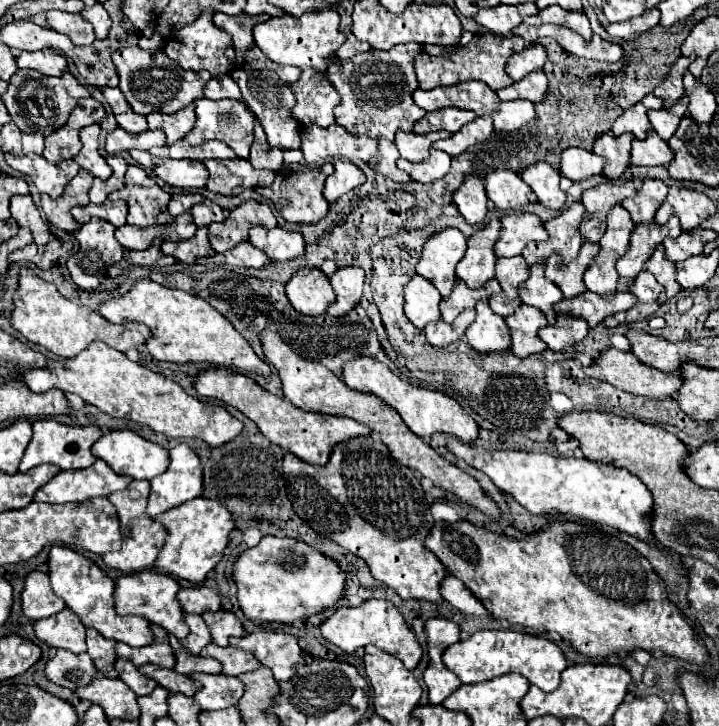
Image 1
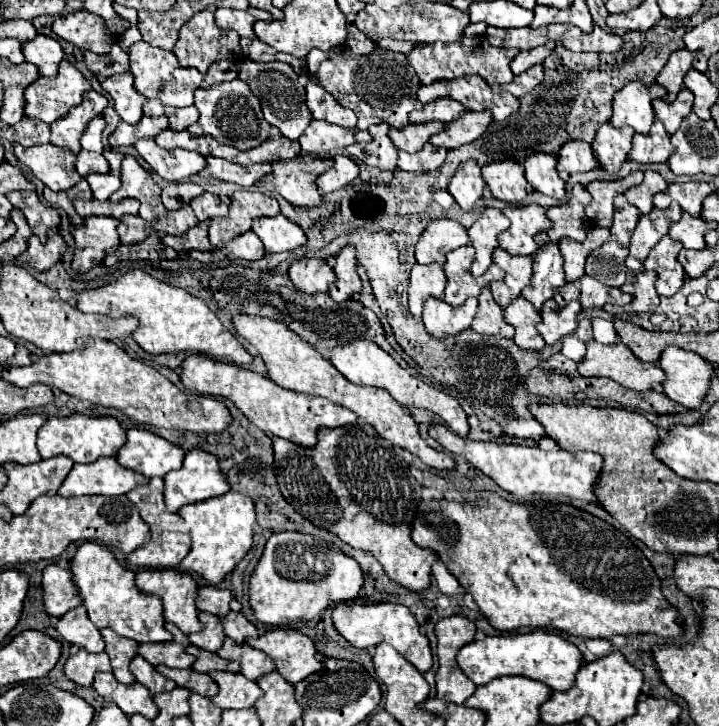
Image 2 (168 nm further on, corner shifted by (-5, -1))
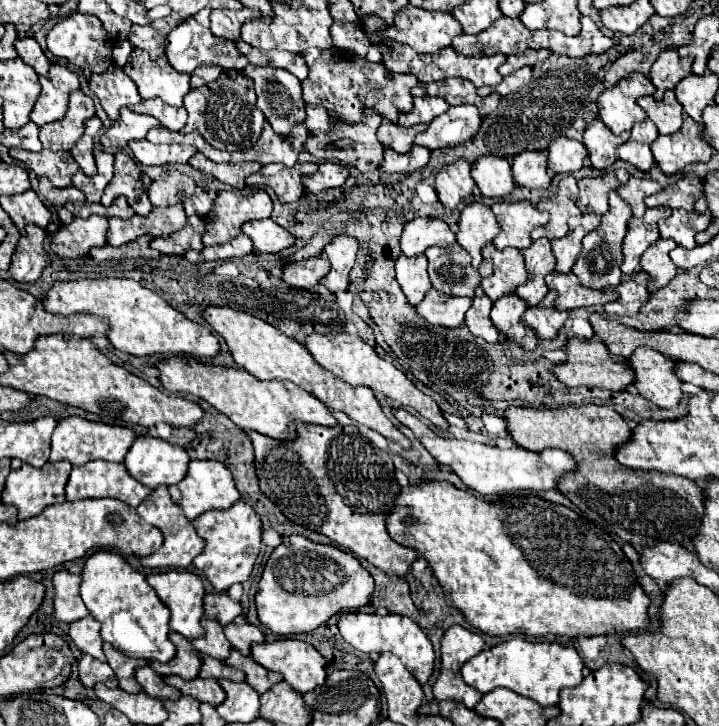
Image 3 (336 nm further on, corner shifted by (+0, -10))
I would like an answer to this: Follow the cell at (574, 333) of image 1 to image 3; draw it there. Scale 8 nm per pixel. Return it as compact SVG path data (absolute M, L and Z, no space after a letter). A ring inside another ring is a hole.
M548 293L538 307L530 307L524 313L524 323L532 327L538 335L538 339L556 339L560 329L564 327L570 311L556 311L554 309L554 297L556 293Z

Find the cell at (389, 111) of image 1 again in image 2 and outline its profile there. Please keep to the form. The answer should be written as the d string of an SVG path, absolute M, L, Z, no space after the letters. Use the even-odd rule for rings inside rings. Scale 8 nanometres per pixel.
M345 44L335 50L311 50L307 54L307 78L317 80L325 92L329 92L341 106L357 114L357 128L367 130L371 124L387 122L391 128L401 128L409 124L409 112L421 108L417 100L419 78L409 66L405 54L391 50L373 50L367 56L353 54Z

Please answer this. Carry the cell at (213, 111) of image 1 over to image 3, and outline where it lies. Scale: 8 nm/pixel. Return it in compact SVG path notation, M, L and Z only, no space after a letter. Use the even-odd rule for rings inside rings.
M224 71L220 79L200 89L192 89L184 97L184 107L188 111L188 123L184 133L200 133L214 149L224 151L246 151L260 137L264 115L256 109L256 93L252 81L242 71Z

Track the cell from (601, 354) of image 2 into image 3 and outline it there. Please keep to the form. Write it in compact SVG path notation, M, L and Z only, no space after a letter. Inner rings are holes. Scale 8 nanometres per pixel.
M592 337L588 341L570 339L566 345L566 361L562 365L556 365L552 371L558 377L558 381L568 387L586 385L586 387L602 387L610 391L624 391L628 385L634 383L632 367L628 367L626 359L622 361L612 357L612 353L604 347L604 343L600 343L598 337Z

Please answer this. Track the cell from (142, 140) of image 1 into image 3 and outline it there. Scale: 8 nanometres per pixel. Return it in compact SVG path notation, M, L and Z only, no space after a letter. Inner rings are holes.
M122 109L120 111L120 119L112 123L112 127L116 129L116 137L122 139L124 147L134 141L134 139L144 139L146 133L154 127L160 127L158 119L152 119L148 115L136 115L130 109Z

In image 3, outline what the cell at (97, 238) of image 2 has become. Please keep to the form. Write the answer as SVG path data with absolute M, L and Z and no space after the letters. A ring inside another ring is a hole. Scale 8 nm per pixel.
M90 215L88 219L76 217L70 225L62 225L56 235L52 235L52 251L60 259L84 259L92 247L106 245L108 219L100 215Z

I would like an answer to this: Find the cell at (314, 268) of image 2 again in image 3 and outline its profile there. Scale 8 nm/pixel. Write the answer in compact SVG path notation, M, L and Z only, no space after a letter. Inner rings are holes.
M322 253L318 257L312 257L308 261L302 261L302 263L290 263L284 267L284 283L288 283L290 287L296 287L296 289L314 289L320 279L324 275L328 275L328 257Z

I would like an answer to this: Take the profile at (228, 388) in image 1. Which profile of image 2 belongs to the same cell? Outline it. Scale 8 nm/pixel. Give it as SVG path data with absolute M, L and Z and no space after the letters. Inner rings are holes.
M189 354L181 364L181 382L187 390L197 394L209 394L209 396L223 396L231 400L243 414L253 422L257 428L261 428L269 436L279 436L297 444L303 444L307 448L315 446L317 430L323 426L337 428L357 422L357 416L343 408L335 406L333 402L321 398L321 396L307 396L293 390L285 390L277 386L273 380L265 378L263 374L229 366L225 362L213 362L213 358L205 358L201 354Z

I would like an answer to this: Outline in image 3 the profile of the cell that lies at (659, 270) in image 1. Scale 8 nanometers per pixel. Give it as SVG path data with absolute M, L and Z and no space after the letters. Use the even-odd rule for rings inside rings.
M658 239L640 259L640 267L648 273L648 291L656 293L662 287L666 287L674 275L676 275L676 265L668 257L668 253L676 247L672 239Z

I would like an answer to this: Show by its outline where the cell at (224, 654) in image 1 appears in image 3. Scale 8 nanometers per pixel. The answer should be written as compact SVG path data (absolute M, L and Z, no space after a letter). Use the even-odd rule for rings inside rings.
M230 649L230 657L228 657L224 663L228 663L228 667L234 667L234 669L244 671L248 685L252 685L258 693L264 693L264 691L268 691L274 683L282 681L282 675L280 675L280 673L272 673L272 671L260 667L252 657L240 655L236 649Z

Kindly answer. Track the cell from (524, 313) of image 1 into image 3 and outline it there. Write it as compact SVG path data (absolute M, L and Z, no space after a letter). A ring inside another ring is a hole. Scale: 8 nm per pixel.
M504 295L492 305L490 319L494 327L510 341L518 343L526 351L534 351L538 337L530 327L524 327L522 315L526 311L526 301L520 299L518 295Z

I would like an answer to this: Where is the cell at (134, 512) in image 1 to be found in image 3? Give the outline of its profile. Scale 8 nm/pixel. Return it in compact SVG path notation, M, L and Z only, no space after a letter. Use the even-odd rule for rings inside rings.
M164 485L156 487L156 489L136 507L136 511L138 511L138 515L140 515L146 523L158 527L158 529L162 531L162 535L164 535L164 547L160 547L160 551L156 551L156 555L148 555L148 557L140 559L140 563L142 563L144 567L148 567L148 569L186 569L186 567L192 563L192 559L202 551L202 547L204 547L202 539L196 535L196 531L192 529L190 521L182 515L182 511L178 509L178 505L170 499L168 487L164 487Z

